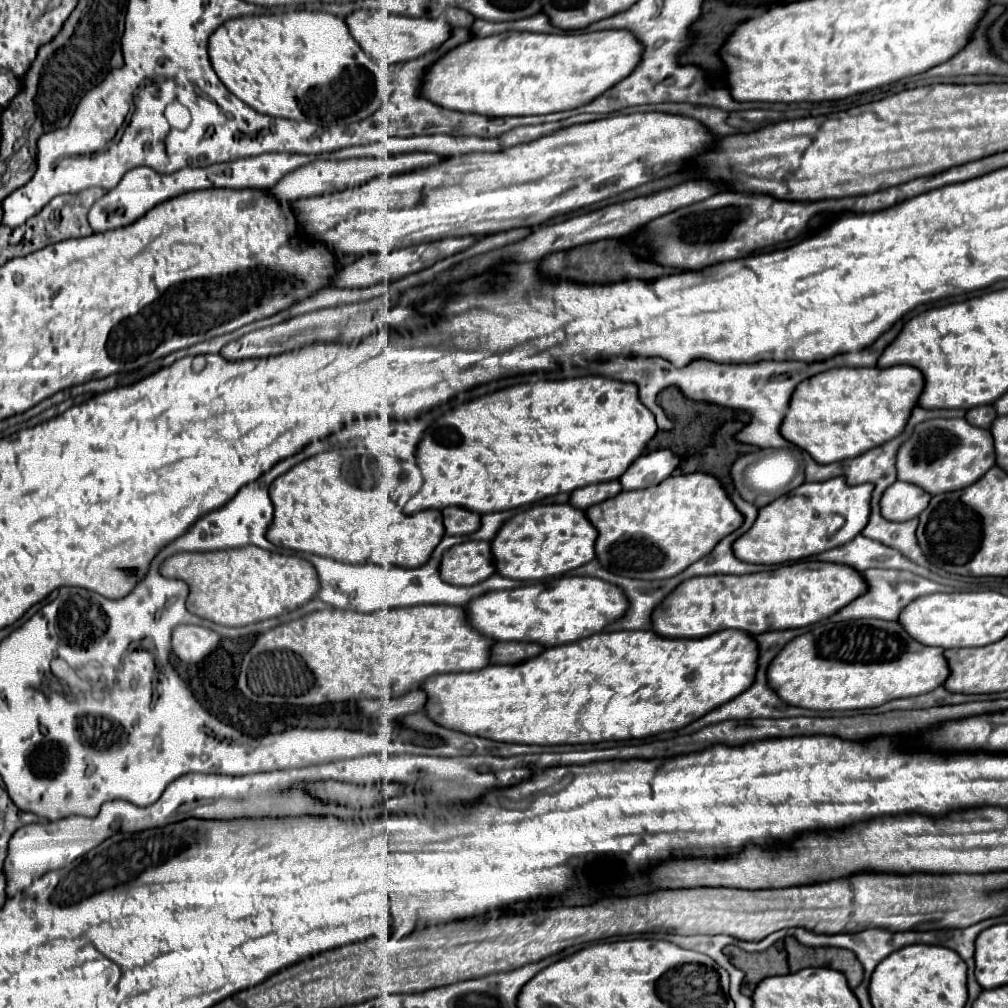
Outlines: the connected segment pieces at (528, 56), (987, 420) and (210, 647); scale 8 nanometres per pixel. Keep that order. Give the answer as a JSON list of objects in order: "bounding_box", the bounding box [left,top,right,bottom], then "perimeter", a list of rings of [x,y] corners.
[{"bounding_box":[421,30,643,116],"perimeter":[[[601,30],[585,34],[503,32],[487,38],[471,38],[455,50],[449,50],[427,68],[421,80],[421,96],[449,110],[485,116],[531,116],[573,110],[601,96],[613,84],[623,80],[623,76],[629,76],[635,70],[635,64],[639,64],[641,52],[643,46],[627,30]]]},{"bounding_box":[965,406,997,428],"perimeter":[[[979,406],[979,408],[971,408],[965,418],[967,418],[973,426],[989,428],[991,422],[997,418],[997,414],[995,414],[995,408],[993,408],[993,406]]]},{"bounding_box":[171,626,219,664],"perimeter":[[[177,626],[171,634],[171,646],[179,660],[195,664],[213,652],[219,644],[219,634],[203,626]]]}]

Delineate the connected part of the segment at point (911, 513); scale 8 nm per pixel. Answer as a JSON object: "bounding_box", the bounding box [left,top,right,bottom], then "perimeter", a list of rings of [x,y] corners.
{"bounding_box":[881,482,931,522],"perimeter":[[[895,482],[881,496],[881,514],[887,520],[903,522],[917,518],[923,508],[927,508],[931,496],[915,484]]]}

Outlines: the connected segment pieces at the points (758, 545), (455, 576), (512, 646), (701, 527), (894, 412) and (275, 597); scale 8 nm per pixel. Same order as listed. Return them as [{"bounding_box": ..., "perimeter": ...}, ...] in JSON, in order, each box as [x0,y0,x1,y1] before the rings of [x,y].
[{"bounding_box":[733,476,871,564],"perimeter":[[[843,476],[825,482],[805,482],[793,492],[759,508],[753,528],[735,540],[733,552],[739,560],[751,564],[781,564],[831,550],[853,540],[867,526],[871,512],[869,502],[871,484],[849,486],[843,482]]]},{"bounding_box":[439,540,495,586],"perimeter":[[[469,540],[449,548],[439,566],[441,578],[455,586],[473,586],[495,574],[489,542]]]},{"bounding_box":[491,642,543,664],"perimeter":[[[495,642],[491,646],[491,664],[517,664],[537,656],[543,648],[527,642]]]},{"bounding_box":[585,472,743,580],"perimeter":[[[705,472],[673,474],[651,488],[623,490],[617,496],[587,508],[585,516],[599,532],[595,542],[599,564],[613,574],[639,580],[661,580],[683,572],[687,566],[707,556],[707,552],[711,552],[711,548],[715,548],[715,544],[723,536],[729,536],[731,532],[735,532],[735,528],[739,528],[739,524],[743,524],[741,512],[733,506],[719,480]]]},{"bounding_box":[781,364,921,464],"perimeter":[[[907,364],[891,368],[831,368],[803,380],[793,390],[781,434],[809,452],[819,464],[859,456],[859,452],[885,444],[903,432],[921,390],[921,372]]]},{"bounding_box":[159,546,319,626],"perimeter":[[[243,546],[243,548],[229,548],[229,550],[215,550],[215,552],[181,552],[169,556],[161,566],[159,574],[167,578],[183,580],[189,586],[187,596],[187,610],[199,618],[211,620],[221,626],[247,626],[253,622],[261,622],[267,618],[281,616],[291,612],[311,598],[315,598],[319,590],[319,580],[315,568],[297,556],[279,556],[277,552],[269,552],[257,546]]]}]

